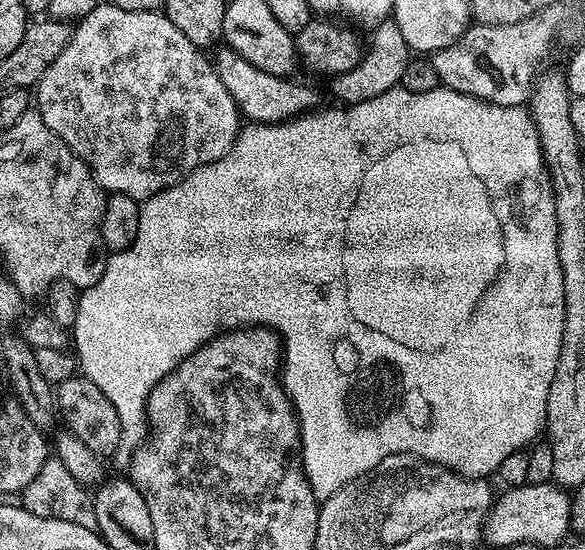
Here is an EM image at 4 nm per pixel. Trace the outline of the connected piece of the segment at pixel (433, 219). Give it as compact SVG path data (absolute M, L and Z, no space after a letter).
M397 87L374 99L369 99L367 102L338 107L340 109L324 110L325 108L323 108L321 111L311 111L301 117L294 118L292 121L283 121L280 125L251 124L246 127L250 129L243 128L239 132L234 146L220 159L207 165L201 165L199 169L193 169L181 181L177 181L171 189L160 191L141 202L140 231L136 231L136 239L124 251L113 254L107 260L104 275L100 275L96 284L81 290L78 311L72 326L72 345L75 345L73 348L76 350L76 361L80 366L81 376L96 383L96 387L100 387L100 391L104 391L104 395L108 395L112 407L116 407L116 415L120 415L122 438L112 457L113 460L118 460L122 467L129 466L130 458L134 456L135 449L148 436L146 400L152 387L156 387L156 383L160 383L160 379L164 379L170 374L186 357L192 356L201 345L211 341L213 337L218 336L223 331L239 327L269 327L284 342L284 368L281 370L280 380L282 388L290 396L290 404L294 406L294 412L298 415L298 429L302 432L302 468L306 478L310 481L315 498L330 497L336 491L340 491L340 487L352 483L360 475L367 473L369 469L376 468L382 461L388 461L391 457L398 456L399 453L415 453L418 457L448 467L461 477L486 479L491 476L489 473L494 475L499 472L501 464L504 463L504 459L508 455L512 455L518 450L525 450L535 440L533 437L537 433L543 432L546 424L548 391L552 387L552 375L556 375L556 365L560 359L562 336L564 335L564 275L560 269L556 203L550 184L550 170L547 169L546 160L542 157L542 144L538 138L534 120L525 108L516 105L493 105L490 101L481 101L445 87L430 89L427 93L413 93L412 90L404 88Z

